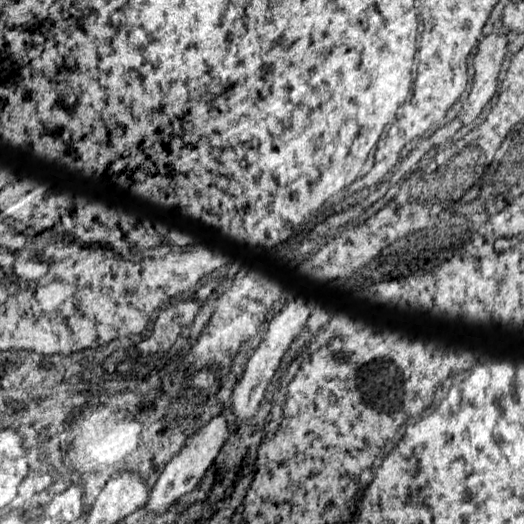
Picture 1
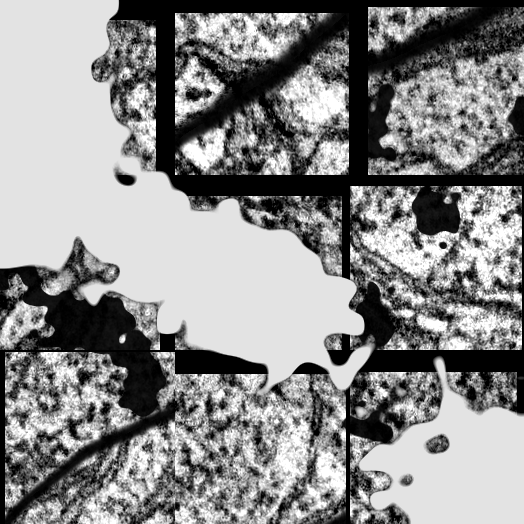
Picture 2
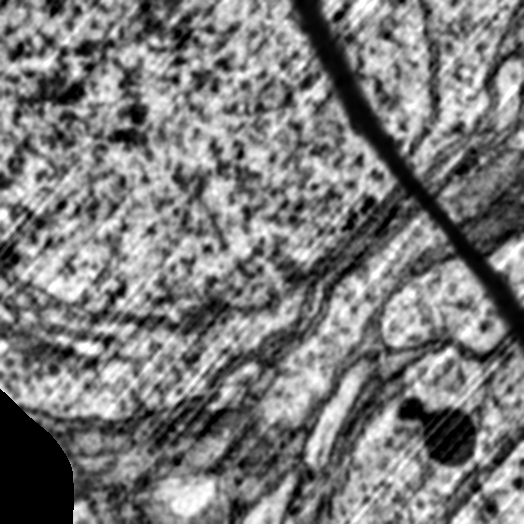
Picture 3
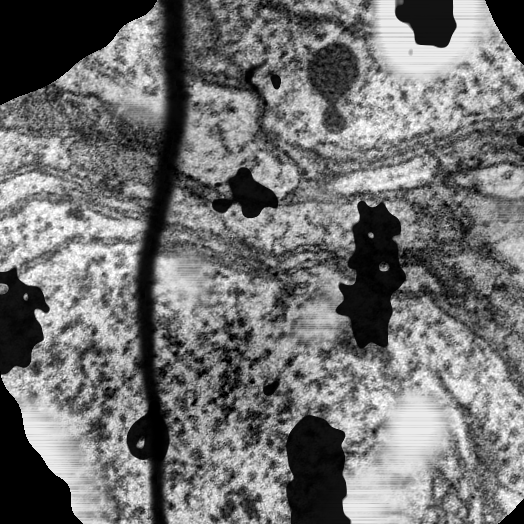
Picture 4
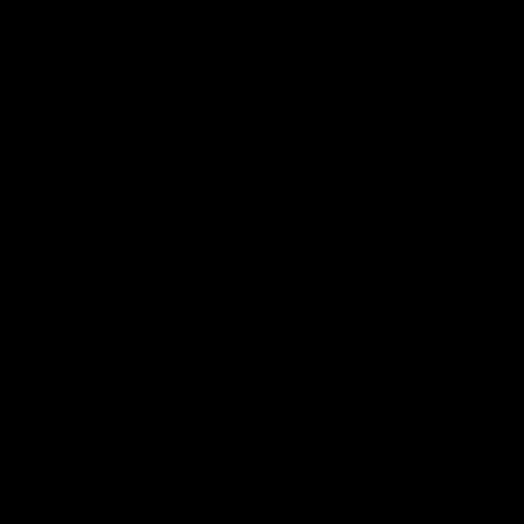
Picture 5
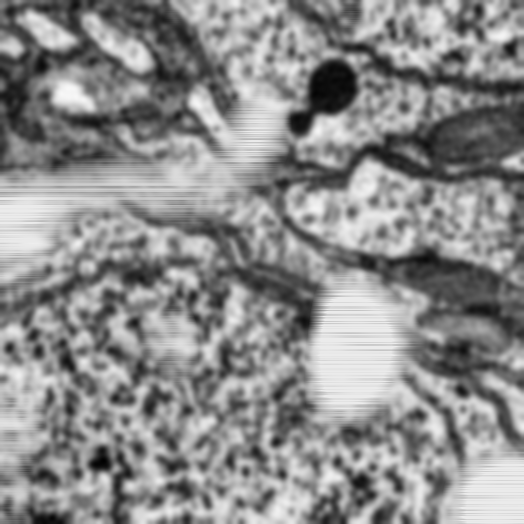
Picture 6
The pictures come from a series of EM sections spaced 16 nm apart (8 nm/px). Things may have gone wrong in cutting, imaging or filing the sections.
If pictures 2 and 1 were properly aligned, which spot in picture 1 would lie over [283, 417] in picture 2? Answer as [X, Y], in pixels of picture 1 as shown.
[385, 38]

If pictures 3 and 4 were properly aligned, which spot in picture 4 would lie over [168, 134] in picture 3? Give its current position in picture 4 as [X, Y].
[228, 472]

